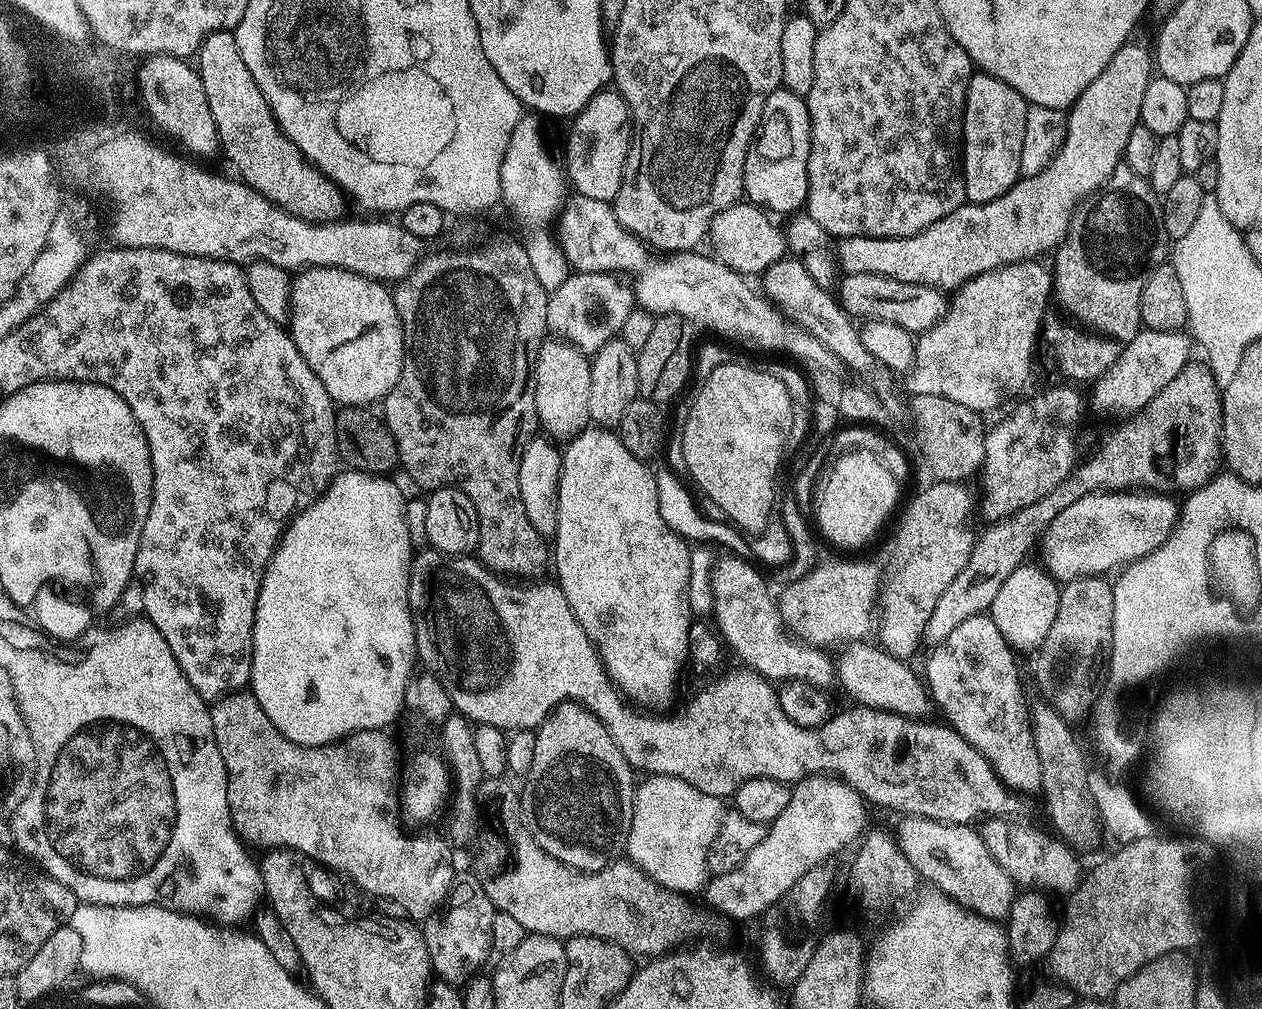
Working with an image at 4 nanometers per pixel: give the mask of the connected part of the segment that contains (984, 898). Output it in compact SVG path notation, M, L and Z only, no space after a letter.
M904 816L898 831L900 849L912 863L921 881L929 880L935 891L961 904L982 919L1000 922L1007 917L1018 895L1017 885L994 862L994 854L986 850L986 842L972 824L947 824L921 816Z

